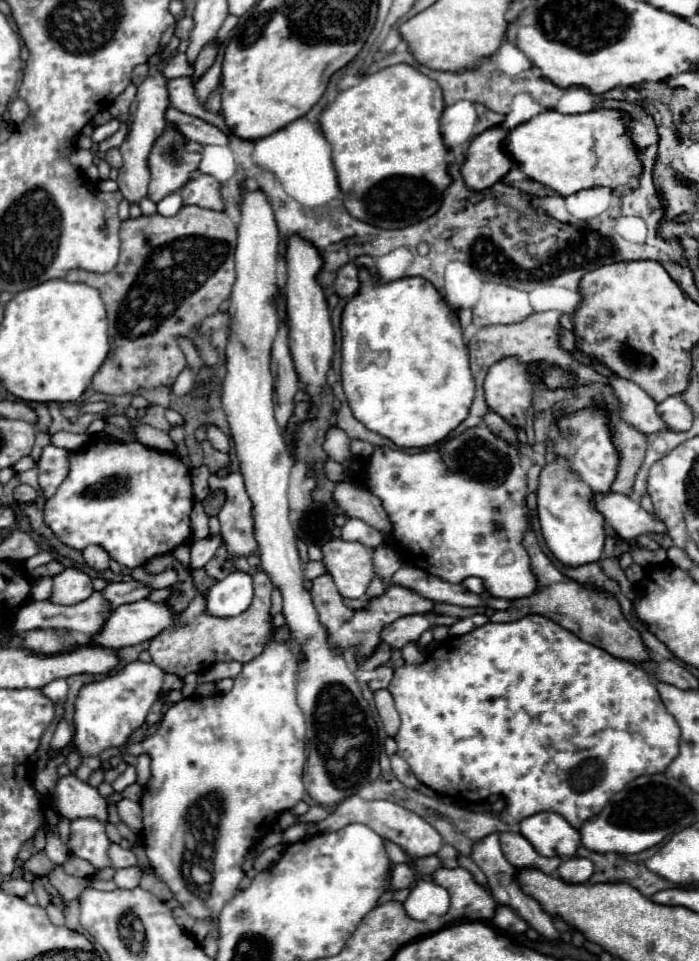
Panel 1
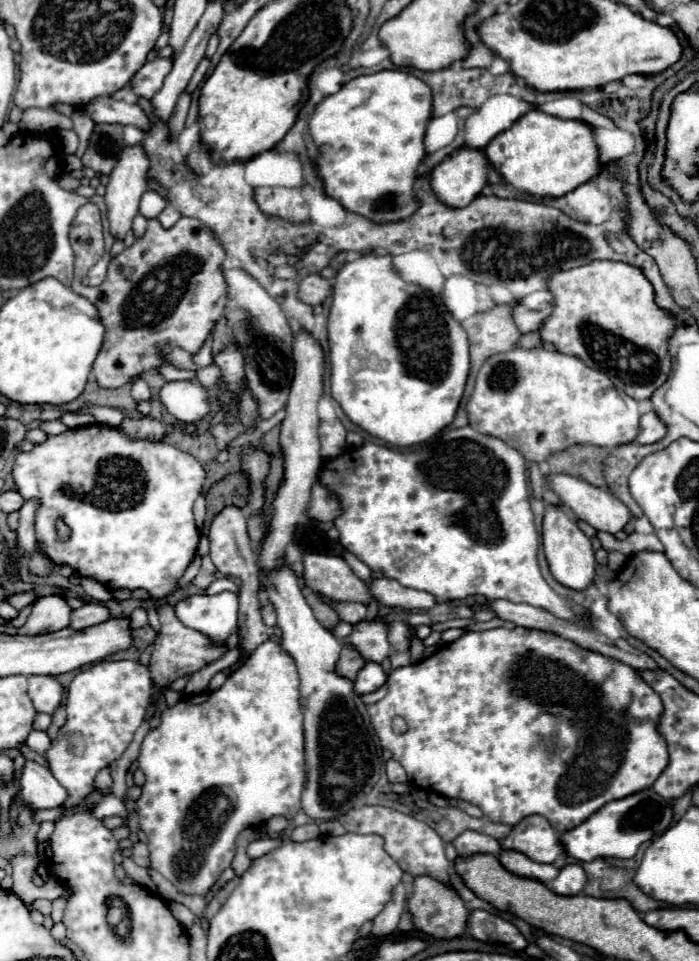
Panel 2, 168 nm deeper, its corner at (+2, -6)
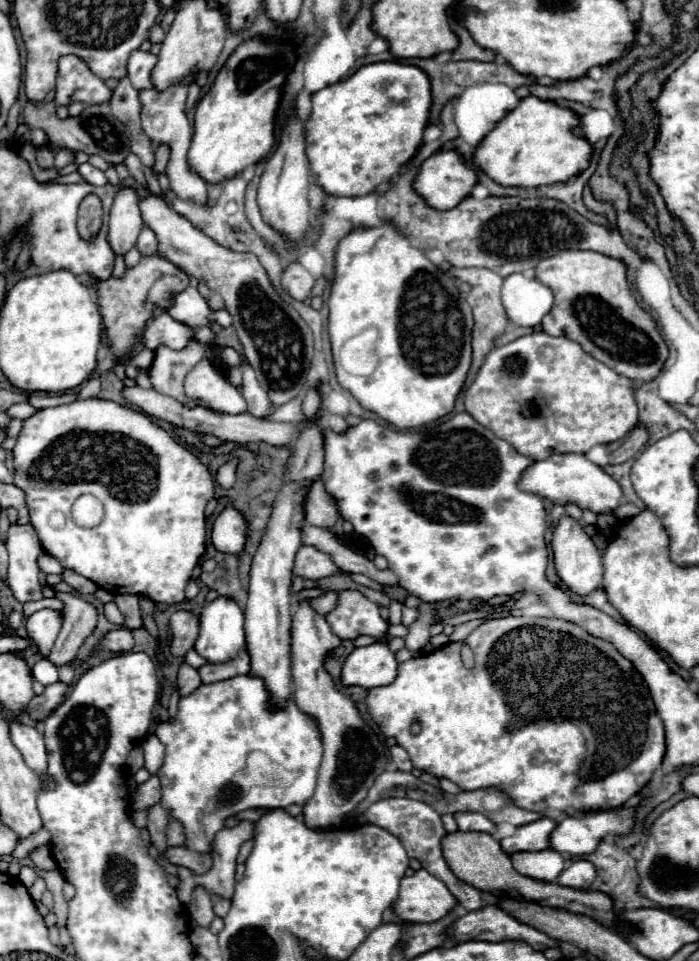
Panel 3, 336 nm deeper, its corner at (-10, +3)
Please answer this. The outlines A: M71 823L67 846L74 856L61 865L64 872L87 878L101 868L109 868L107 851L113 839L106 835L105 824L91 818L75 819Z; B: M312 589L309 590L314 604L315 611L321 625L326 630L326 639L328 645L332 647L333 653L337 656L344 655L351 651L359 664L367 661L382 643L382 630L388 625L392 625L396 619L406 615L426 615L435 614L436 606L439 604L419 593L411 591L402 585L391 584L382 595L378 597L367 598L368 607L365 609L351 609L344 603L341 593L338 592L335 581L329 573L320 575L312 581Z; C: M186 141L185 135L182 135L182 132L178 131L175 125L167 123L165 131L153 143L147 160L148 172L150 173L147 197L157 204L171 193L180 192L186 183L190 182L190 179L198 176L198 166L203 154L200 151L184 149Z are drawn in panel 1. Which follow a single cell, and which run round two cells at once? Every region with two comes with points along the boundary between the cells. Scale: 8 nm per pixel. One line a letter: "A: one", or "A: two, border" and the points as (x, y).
A: two, border (74, 856), (84, 858), (99, 868)
B: one
C: one

